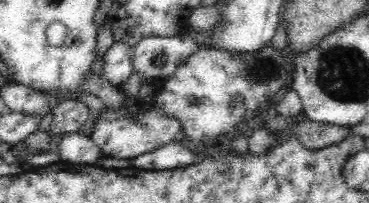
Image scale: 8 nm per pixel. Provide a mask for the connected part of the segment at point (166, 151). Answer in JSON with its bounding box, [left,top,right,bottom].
[130,137,196,170]

